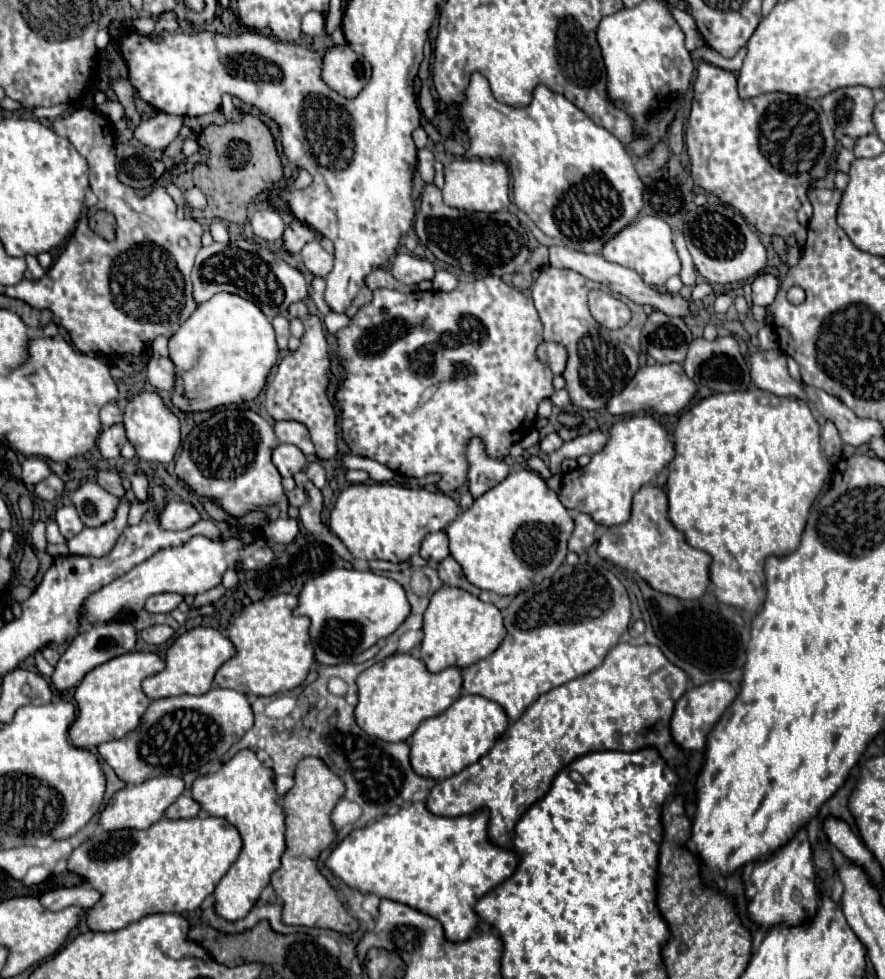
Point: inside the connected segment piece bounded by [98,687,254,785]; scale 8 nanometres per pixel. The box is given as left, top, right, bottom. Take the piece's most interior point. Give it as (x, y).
(179, 734)

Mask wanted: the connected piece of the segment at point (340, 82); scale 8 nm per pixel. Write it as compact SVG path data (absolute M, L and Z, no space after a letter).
M348 45L332 47L324 57L322 79L330 89L340 93L342 97L356 97L370 81L370 75L370 63L358 53L354 53Z

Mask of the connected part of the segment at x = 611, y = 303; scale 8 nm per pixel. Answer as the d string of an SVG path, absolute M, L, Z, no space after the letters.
M592 291L588 295L588 307L600 327L620 329L630 321L630 309L626 303L608 295L606 291Z

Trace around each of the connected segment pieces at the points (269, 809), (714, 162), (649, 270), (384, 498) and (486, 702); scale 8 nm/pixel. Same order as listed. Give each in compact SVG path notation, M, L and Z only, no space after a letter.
M244 749L224 763L220 771L200 777L192 785L192 799L210 817L222 817L234 825L242 837L240 857L214 889L214 911L226 921L238 921L250 913L262 889L270 883L270 875L280 867L280 857L286 849L284 811L272 777L272 769L266 769L254 751Z
M702 61L694 81L694 101L686 127L686 149L696 185L714 193L722 203L738 209L760 233L780 235L784 239L794 233L798 245L804 245L806 227L798 223L796 213L806 201L812 181L828 175L836 153L834 131L828 125L818 99L794 97L794 111L792 97L786 93L766 93L752 99L740 99L736 91L736 75Z
M640 215L632 225L628 225L612 241L604 245L602 255L612 263L634 269L646 285L652 285L658 289L662 289L672 275L680 273L680 257L672 241L672 229L666 221L652 215Z
M358 483L338 495L330 513L330 529L356 559L382 559L400 563L418 553L426 533L444 531L460 513L458 503L425 487L417 489L390 483Z
M464 693L442 715L430 717L420 723L410 743L410 765L420 777L430 777L436 781L452 777L464 767L476 763L484 753L488 753L488 749L506 731L506 727L508 717L498 703L480 695Z

